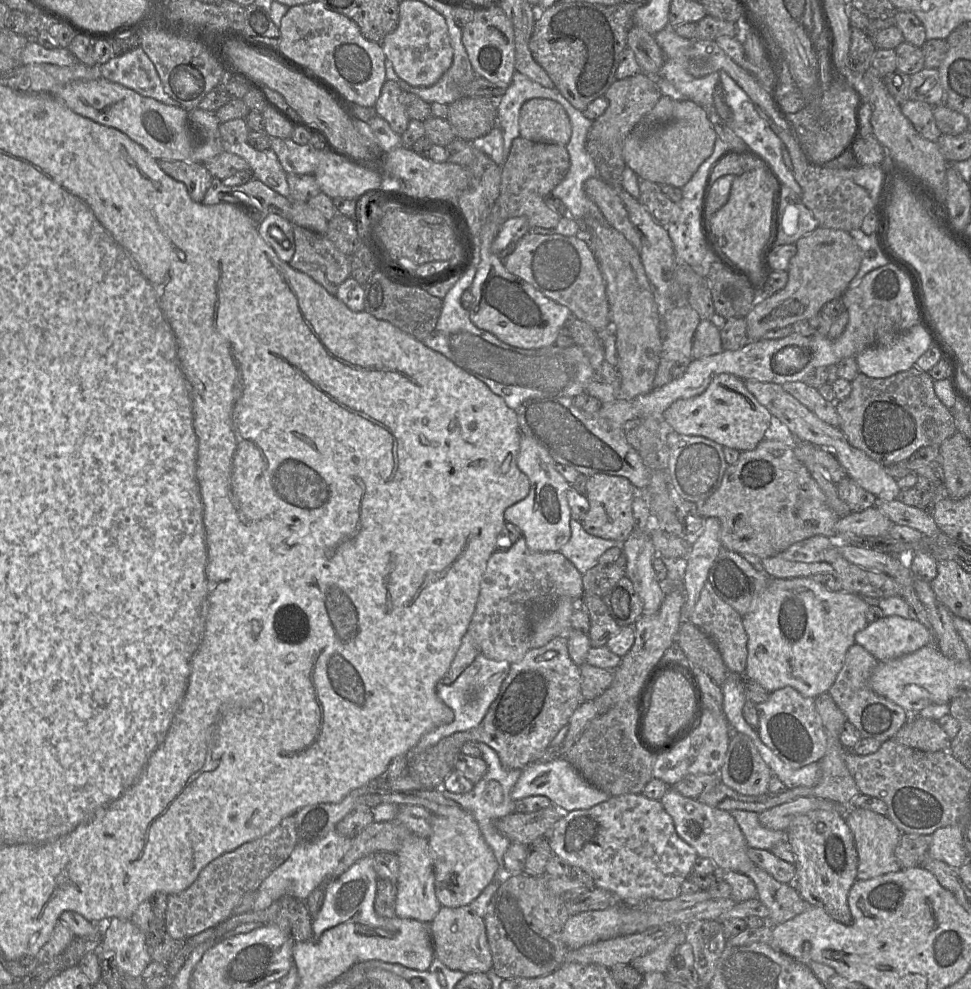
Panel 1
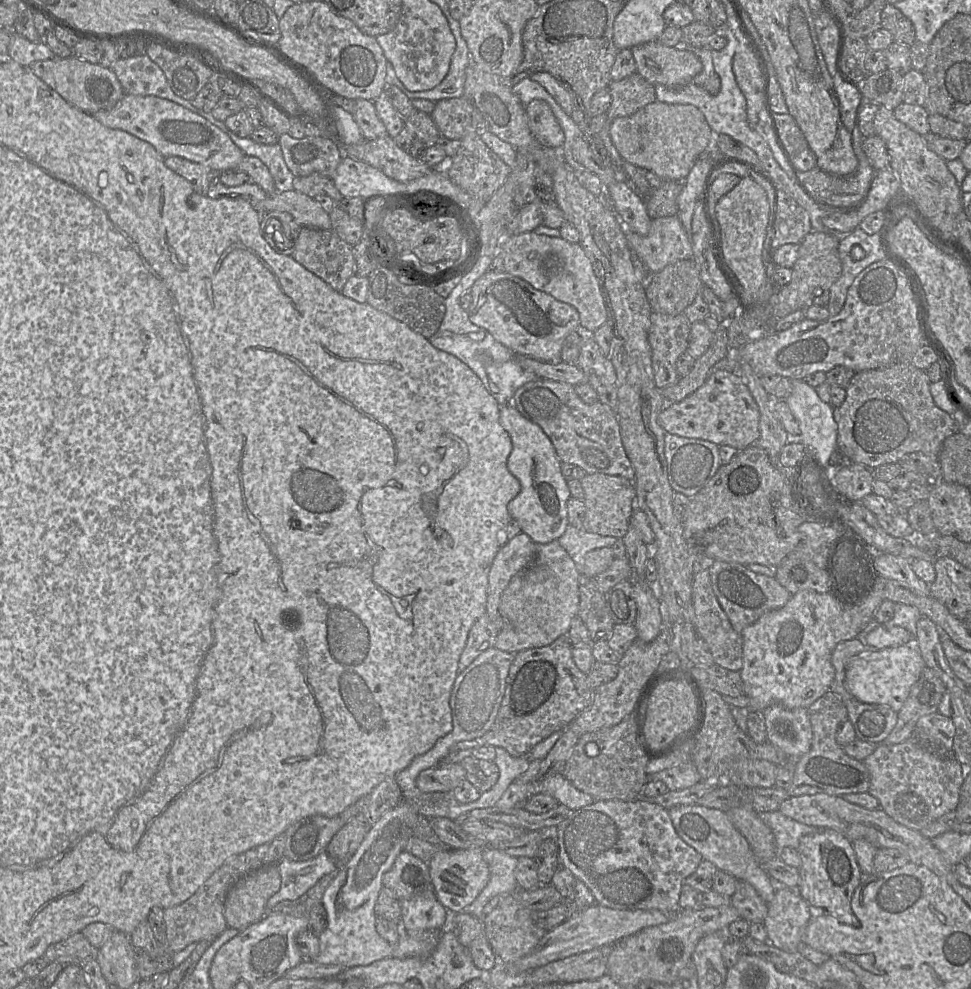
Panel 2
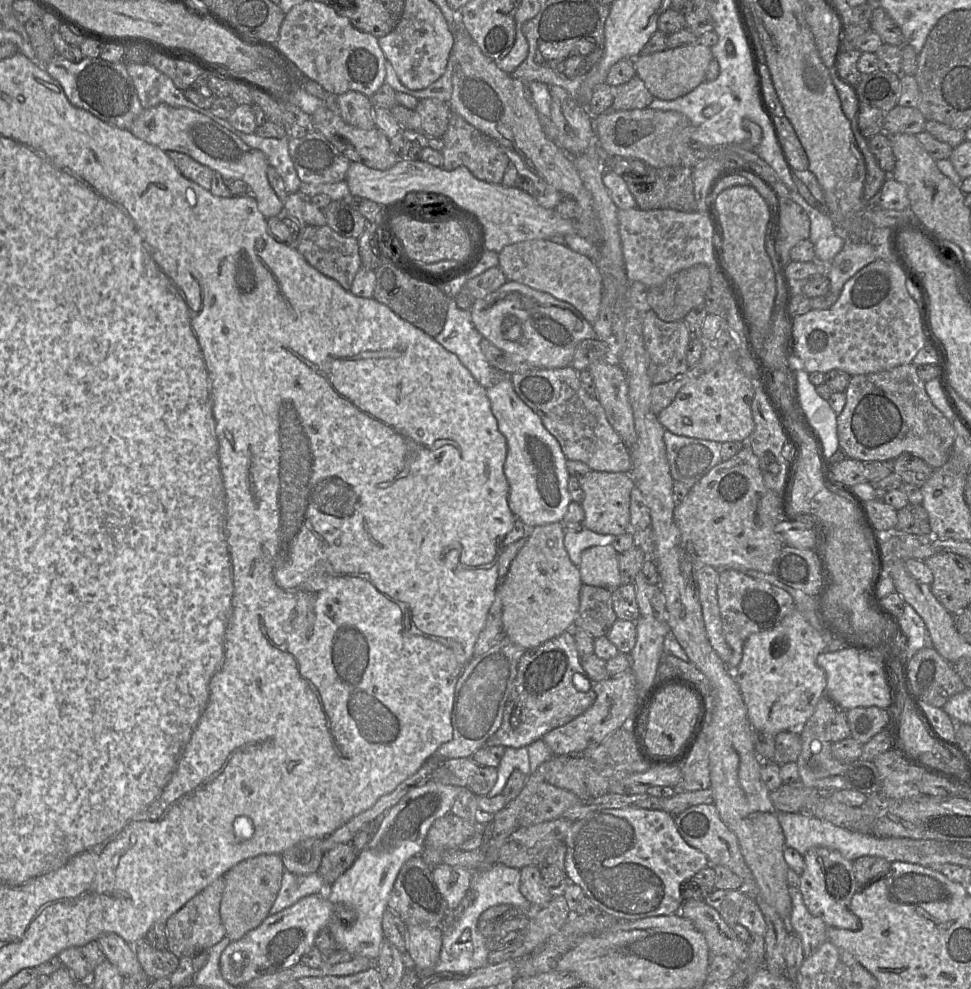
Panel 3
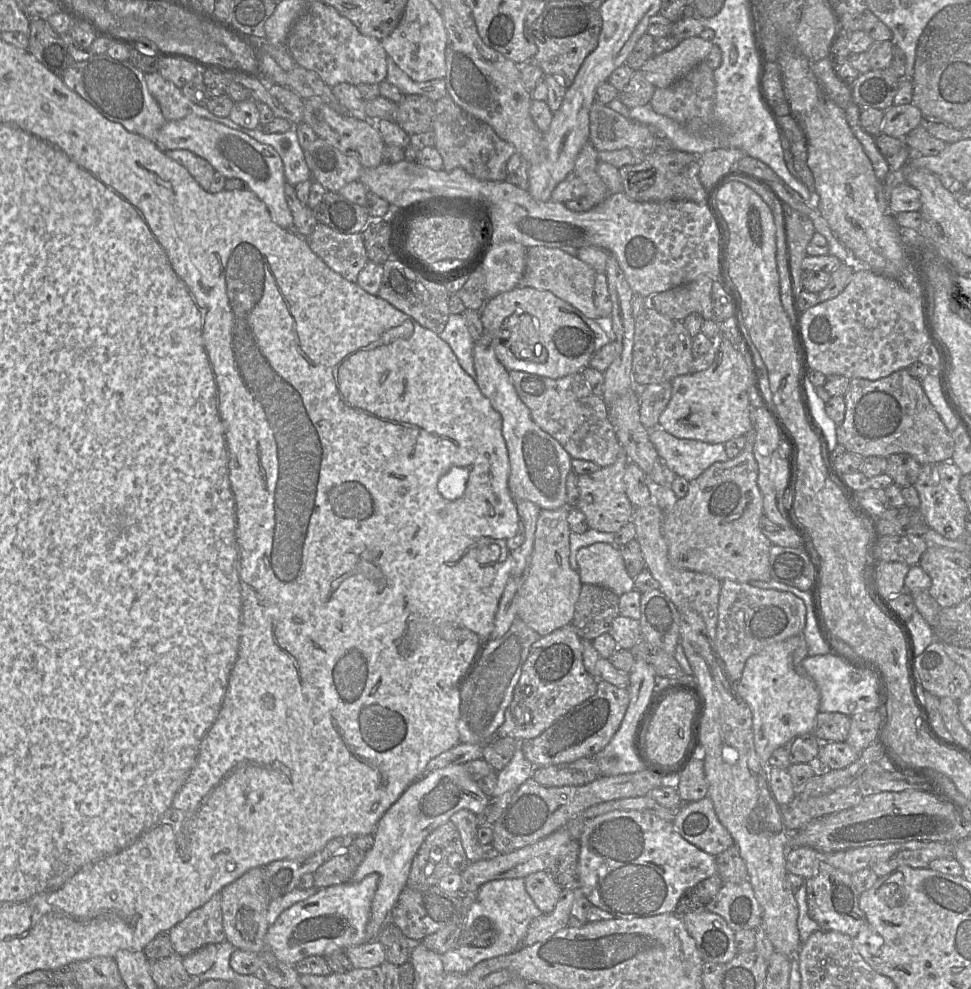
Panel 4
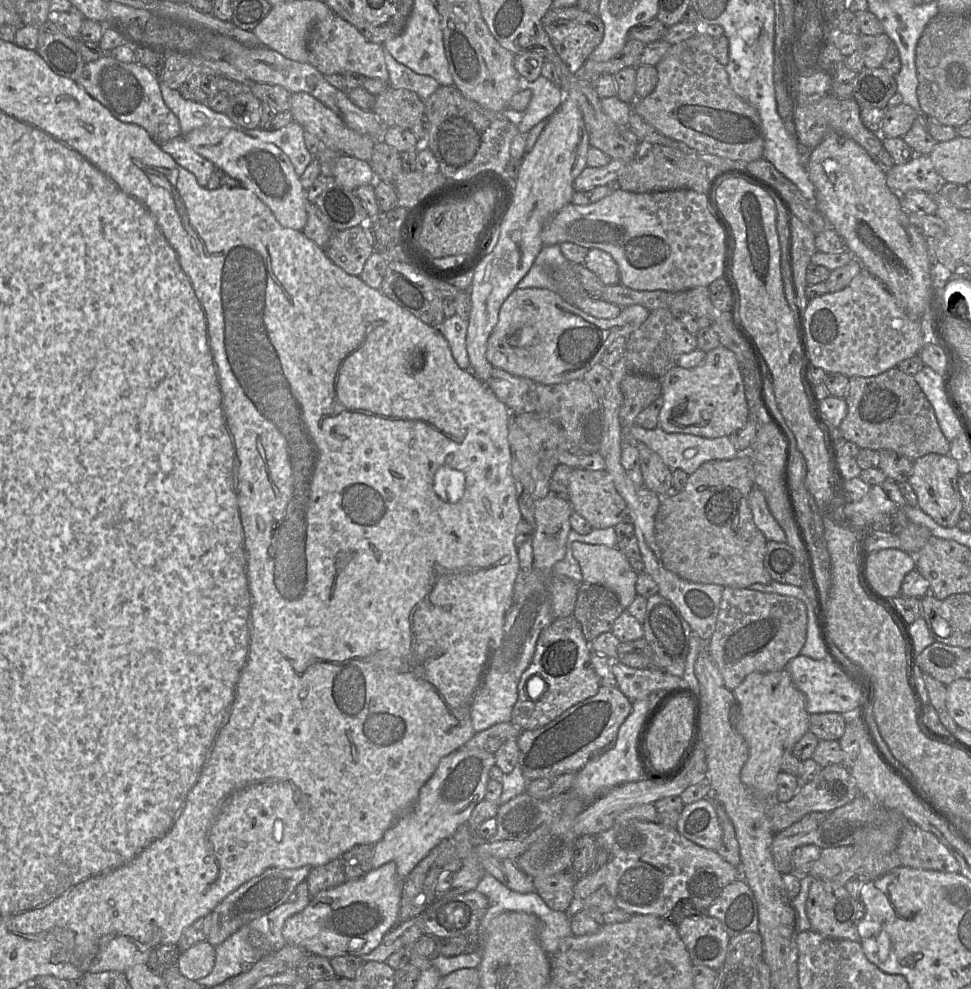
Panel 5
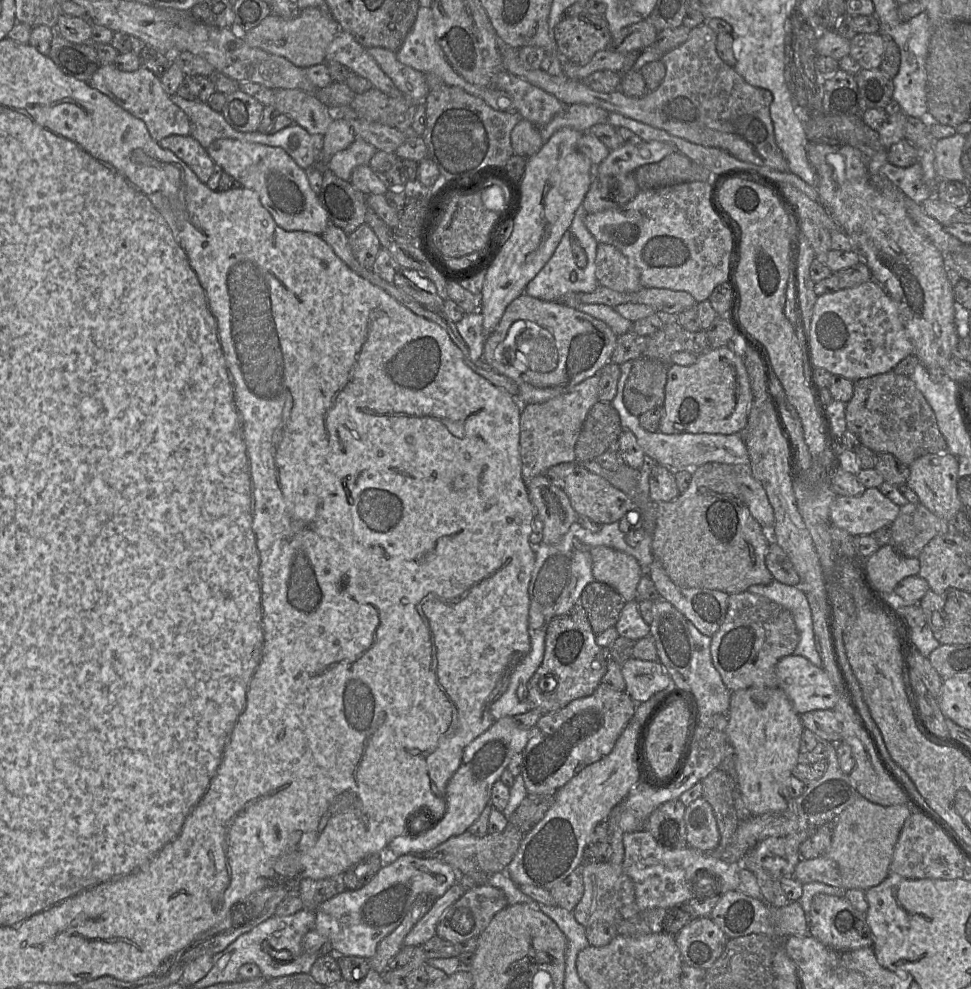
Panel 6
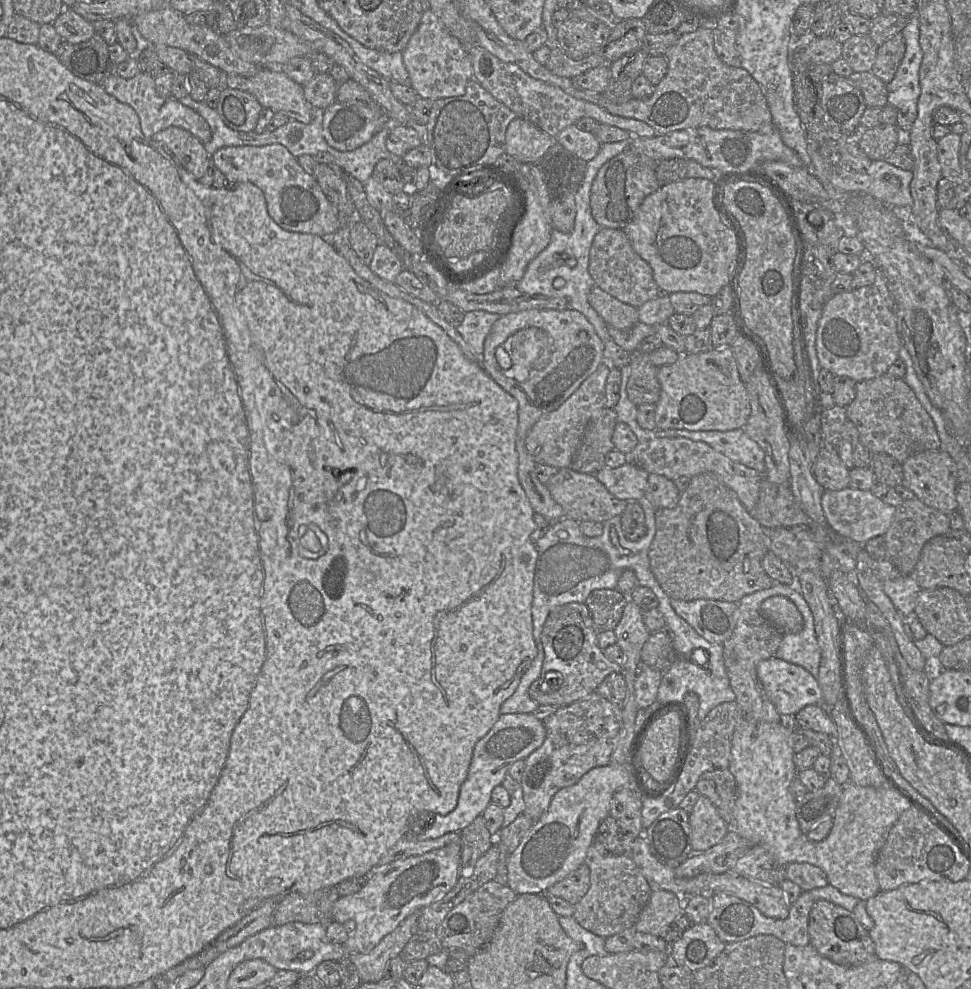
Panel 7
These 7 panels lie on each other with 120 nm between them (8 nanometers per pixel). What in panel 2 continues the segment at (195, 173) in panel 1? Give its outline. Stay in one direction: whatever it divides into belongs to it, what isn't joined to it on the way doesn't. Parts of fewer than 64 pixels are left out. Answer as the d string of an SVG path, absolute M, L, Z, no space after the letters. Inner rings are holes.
M169 156L163 158L164 165L184 178L199 195L205 196L207 194L211 182L220 173L181 157Z

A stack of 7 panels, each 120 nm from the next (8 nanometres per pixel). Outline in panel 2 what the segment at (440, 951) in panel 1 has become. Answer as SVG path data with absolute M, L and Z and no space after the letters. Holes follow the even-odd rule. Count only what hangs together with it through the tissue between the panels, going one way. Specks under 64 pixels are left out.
M447 910L443 932L454 932L459 942L471 953L475 966L489 971L496 963L493 952L484 933L482 920L465 912Z

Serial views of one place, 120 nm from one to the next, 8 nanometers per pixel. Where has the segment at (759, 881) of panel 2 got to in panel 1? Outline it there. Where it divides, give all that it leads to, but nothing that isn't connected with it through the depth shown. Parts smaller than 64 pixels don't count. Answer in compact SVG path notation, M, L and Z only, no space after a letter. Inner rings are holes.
M673 787L668 788L660 802L672 818L679 837L693 847L698 856L711 859L719 875L723 871L746 874L754 868L755 864L747 855L749 847L746 839L728 811L712 808L697 799L685 797Z

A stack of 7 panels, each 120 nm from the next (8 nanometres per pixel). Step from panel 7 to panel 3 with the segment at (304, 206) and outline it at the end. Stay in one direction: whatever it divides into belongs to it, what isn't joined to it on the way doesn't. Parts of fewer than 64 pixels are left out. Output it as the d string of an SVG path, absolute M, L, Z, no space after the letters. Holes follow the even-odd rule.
M158 104L146 108L128 129L135 137L164 152L180 152L207 166L225 180L242 180L250 187L250 194L266 219L281 212L284 203L276 195L267 178L269 167L265 154L246 145L231 131L206 116L188 108Z

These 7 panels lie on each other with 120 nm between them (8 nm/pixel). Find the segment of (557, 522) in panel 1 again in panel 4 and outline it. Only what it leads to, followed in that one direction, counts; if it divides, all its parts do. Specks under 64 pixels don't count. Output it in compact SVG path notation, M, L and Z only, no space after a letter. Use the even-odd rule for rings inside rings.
M485 332L473 348L476 383L482 394L502 417L502 434L506 442L510 473L508 487L513 500L528 500L541 510L554 510L567 502L566 478L572 471L569 453L532 419L530 410L519 398L509 372L496 358L492 336Z

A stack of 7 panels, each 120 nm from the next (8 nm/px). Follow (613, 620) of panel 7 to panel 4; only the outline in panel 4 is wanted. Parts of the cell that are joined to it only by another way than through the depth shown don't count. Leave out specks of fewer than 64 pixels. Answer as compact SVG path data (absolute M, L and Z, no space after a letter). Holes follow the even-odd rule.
M582 584L571 622L577 635L593 641L609 633L613 620L619 616L618 601L619 596L605 587Z

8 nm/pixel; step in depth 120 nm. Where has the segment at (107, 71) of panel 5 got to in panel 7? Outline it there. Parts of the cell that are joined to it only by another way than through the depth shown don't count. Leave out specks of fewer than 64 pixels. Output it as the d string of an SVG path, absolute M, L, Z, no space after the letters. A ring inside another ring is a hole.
M140 71L136 76L129 79L113 73L104 81L102 87L118 101L128 104L134 109L140 119L142 133L147 138L152 138L156 133L166 128L178 127L187 130L203 144L211 140L212 133L207 121L178 99L172 96L160 96L155 88L155 79L146 72Z

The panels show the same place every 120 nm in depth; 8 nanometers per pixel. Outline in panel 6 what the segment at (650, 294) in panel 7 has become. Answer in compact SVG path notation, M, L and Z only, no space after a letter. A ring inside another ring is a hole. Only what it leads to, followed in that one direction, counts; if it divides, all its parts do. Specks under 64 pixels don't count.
M598 243L595 264L595 276L600 286L625 293L644 288L637 266L612 245Z

